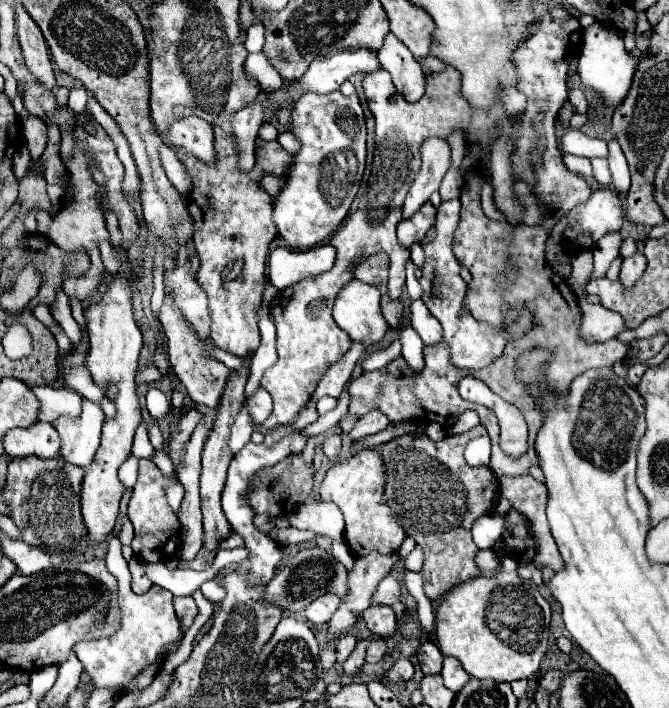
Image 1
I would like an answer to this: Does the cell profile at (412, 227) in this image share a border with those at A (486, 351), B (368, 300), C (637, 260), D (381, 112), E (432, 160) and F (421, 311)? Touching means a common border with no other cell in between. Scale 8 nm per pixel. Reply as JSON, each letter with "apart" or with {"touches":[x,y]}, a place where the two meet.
{"A":{"touches":[435,216]},"B":"apart","C":"apart","D":{"touches":[398,238]},"E":{"touches":[416,211]},"F":"apart"}

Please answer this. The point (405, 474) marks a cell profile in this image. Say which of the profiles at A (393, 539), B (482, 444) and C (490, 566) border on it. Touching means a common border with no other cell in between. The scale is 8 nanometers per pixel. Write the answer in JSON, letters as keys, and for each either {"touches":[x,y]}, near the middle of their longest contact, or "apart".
{"A":{"touches":[384,495]},"B":{"touches":[464,456]},"C":{"touches":[476,560]}}

